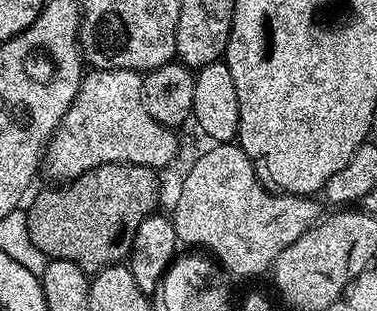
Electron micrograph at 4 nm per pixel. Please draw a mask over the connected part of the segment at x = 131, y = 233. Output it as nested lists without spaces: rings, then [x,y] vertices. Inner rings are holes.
[[[105,164],[98,166],[92,170],[87,170],[81,176],[70,179],[60,190],[43,190],[31,202],[31,207],[26,207],[27,223],[29,224],[29,237],[33,239],[33,244],[37,244],[37,248],[41,248],[41,252],[45,252],[48,259],[60,258],[61,260],[69,260],[73,264],[77,264],[82,270],[87,271],[88,275],[94,276],[99,271],[109,268],[110,266],[118,266],[131,253],[131,245],[137,236],[137,228],[141,224],[141,220],[145,220],[149,215],[156,213],[159,202],[159,177],[156,171],[150,166],[134,166],[133,164]]]

